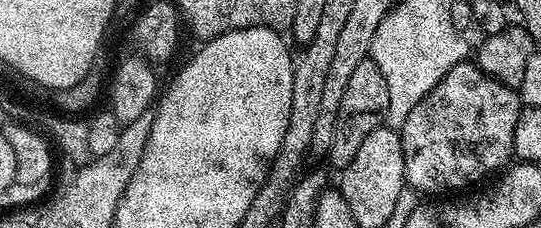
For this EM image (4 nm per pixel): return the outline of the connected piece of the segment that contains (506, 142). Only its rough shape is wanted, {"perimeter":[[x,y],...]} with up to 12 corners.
{"perimeter":[[456,63],[399,128],[406,184],[461,191],[514,158],[521,96]]}

